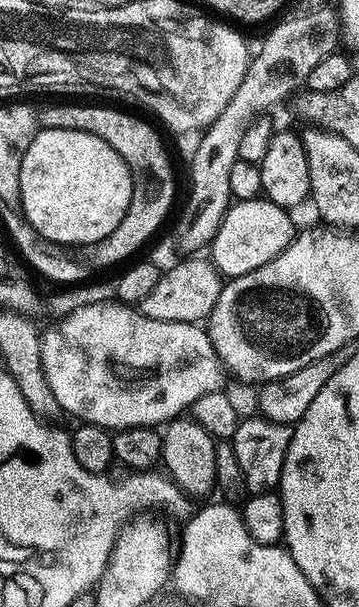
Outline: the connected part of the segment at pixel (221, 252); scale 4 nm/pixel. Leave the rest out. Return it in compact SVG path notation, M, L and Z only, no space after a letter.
M268 199L233 201L219 231L213 237L211 260L222 278L242 277L263 263L271 263L294 239L295 228L288 212Z

